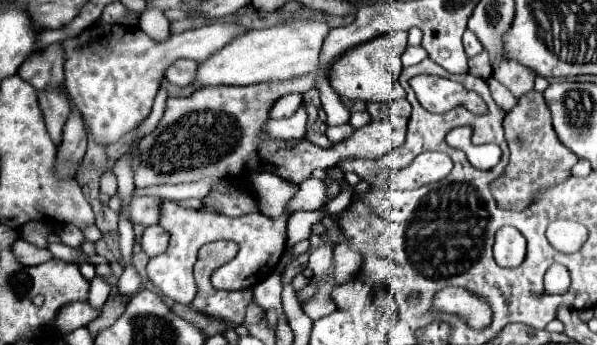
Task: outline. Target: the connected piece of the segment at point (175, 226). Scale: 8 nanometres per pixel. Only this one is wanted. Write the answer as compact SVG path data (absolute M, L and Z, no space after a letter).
M309 177L303 183L299 183L297 193L293 195L293 199L289 201L285 213L281 217L275 217L273 221L269 221L269 217L265 217L263 213L255 211L255 213L247 213L243 217L227 217L215 211L203 211L203 209L185 209L181 207L177 201L169 201L163 199L161 201L161 219L159 225L169 233L169 247L163 255L155 257L149 261L147 265L147 277L151 279L151 283L155 287L161 289L163 295L171 297L177 303L189 305L195 299L197 293L197 285L193 279L193 265L195 265L195 257L201 245L211 243L211 241L219 241L219 239L231 239L239 245L239 251L235 255L235 259L223 267L219 267L213 277L211 283L215 289L251 289L257 283L265 281L277 267L277 261L281 259L283 251L285 251L285 241L287 241L287 219L289 215L293 215L295 211L315 211L319 207L325 205L325 193L327 187L323 181Z

